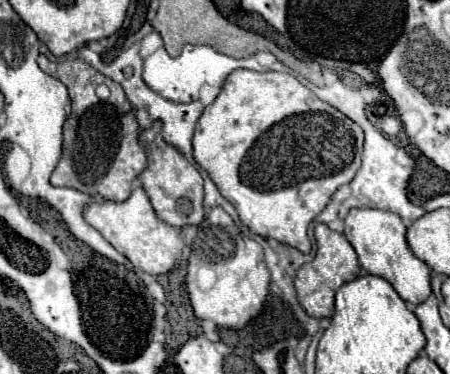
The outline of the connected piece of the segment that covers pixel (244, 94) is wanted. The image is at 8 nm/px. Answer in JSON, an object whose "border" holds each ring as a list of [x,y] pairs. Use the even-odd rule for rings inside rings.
{"border":[[[236,69],[228,75],[222,93],[216,97],[216,101],[212,105],[208,105],[202,113],[202,117],[198,119],[198,127],[194,133],[194,160],[202,169],[208,171],[208,175],[212,177],[212,181],[216,183],[216,187],[222,191],[222,195],[236,207],[242,223],[246,227],[250,227],[252,233],[268,239],[276,239],[284,245],[296,247],[302,253],[310,253],[310,239],[308,239],[308,225],[310,221],[326,207],[326,203],[330,201],[332,193],[344,185],[350,183],[356,175],[356,171],[360,169],[362,163],[362,143],[364,143],[364,135],[360,125],[356,125],[352,119],[348,119],[344,113],[340,113],[338,109],[334,109],[332,105],[324,103],[322,99],[318,99],[306,85],[302,85],[294,75],[290,73],[278,73],[278,71],[266,71],[266,73],[258,73],[258,71],[250,71],[250,69]]]}

